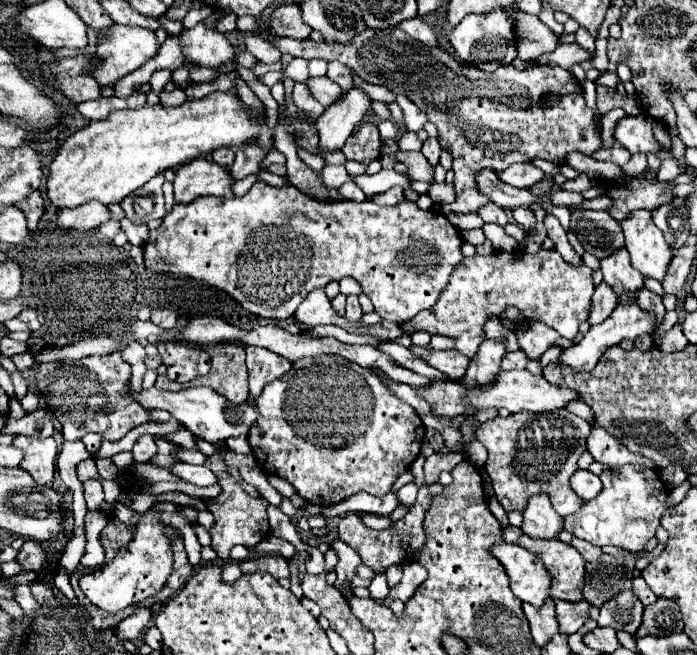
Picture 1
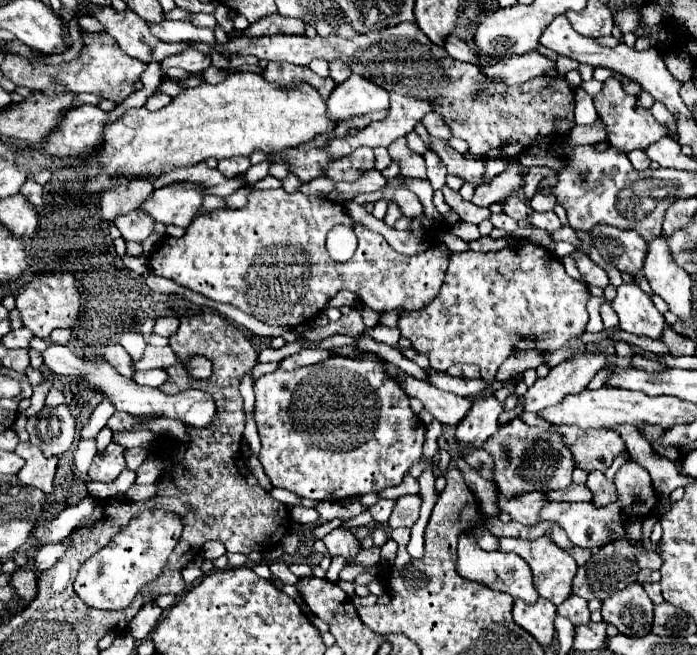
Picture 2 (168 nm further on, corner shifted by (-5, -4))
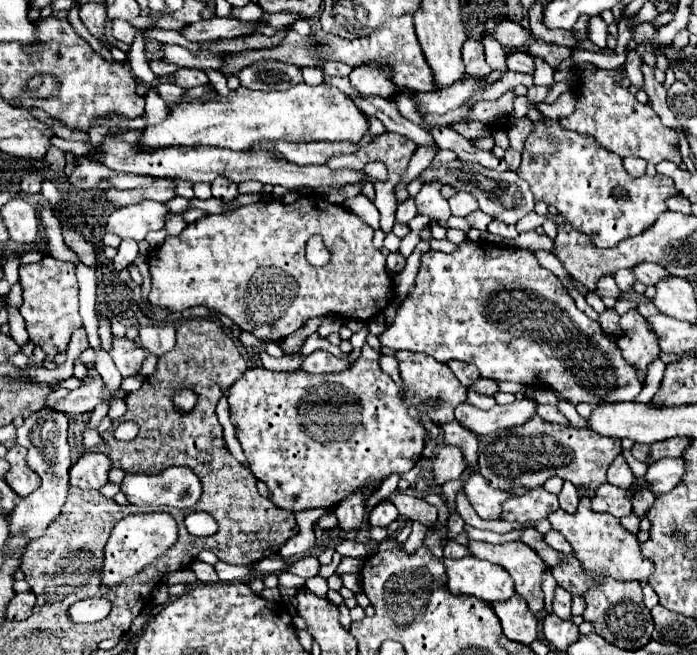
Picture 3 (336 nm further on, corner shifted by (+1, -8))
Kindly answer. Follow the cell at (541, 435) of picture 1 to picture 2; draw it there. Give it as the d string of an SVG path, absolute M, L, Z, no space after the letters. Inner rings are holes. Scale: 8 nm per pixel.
M495 436L487 438L481 446L485 452L493 456L493 478L499 492L505 498L515 498L525 492L551 492L565 488L571 484L571 474L577 468L571 450L563 444L563 436L555 436L551 440L531 440L531 438L503 438L497 440Z

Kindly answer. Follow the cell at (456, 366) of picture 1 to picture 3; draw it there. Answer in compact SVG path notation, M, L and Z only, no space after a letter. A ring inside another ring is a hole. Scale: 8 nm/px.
M449 360L447 366L453 370L453 374L457 376L457 380L463 386L467 386L467 388L471 388L477 382L477 378L479 378L479 372L477 372L477 368L473 368L473 364L459 362L459 360Z

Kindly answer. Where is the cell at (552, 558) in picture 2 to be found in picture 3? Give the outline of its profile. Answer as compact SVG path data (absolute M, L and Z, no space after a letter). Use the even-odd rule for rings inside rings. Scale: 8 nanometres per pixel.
M469 540L467 548L471 556L503 566L515 580L515 592L521 598L525 598L533 614L539 614L543 610L541 580L549 568L541 564L539 556L527 544L519 544L519 542L489 544L489 542Z

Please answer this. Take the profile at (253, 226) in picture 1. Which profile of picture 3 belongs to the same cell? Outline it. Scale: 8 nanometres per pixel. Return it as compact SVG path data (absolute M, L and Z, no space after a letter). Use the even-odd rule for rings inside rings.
M301 196L293 204L285 204L285 202L279 202L279 200L269 200L269 202L261 200L261 202L255 202L255 204L247 204L247 206L239 208L239 210L235 210L231 214L205 214L197 222L185 226L185 230L179 236L167 236L165 244L149 254L147 262L149 262L151 276L153 276L149 302L153 306L157 306L157 308L167 308L169 312L183 312L185 308L191 308L191 306L207 306L207 308L211 308L211 310L215 310L219 314L229 316L241 330L249 330L255 338L269 340L269 342L281 342L289 334L299 330L309 318L317 318L317 316L325 316L325 314L337 314L337 316L343 316L347 320L355 318L355 320L363 320L365 322L371 316L383 312L385 304L393 298L393 284L391 284L389 274L385 272L385 256L381 254L381 250L373 248L371 240L373 240L373 228L369 224L365 224L351 210L327 202L327 198L323 198L323 196ZM313 234L319 234L323 238L325 246L331 252L331 262L327 266L323 266L323 268L311 266L307 262L307 258L305 258L305 244L307 244L307 238L313 236Z

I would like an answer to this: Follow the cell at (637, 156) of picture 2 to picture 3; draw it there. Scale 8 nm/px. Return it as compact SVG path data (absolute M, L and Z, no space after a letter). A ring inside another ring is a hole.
M623 158L623 164L625 164L625 170L627 170L631 176L643 176L643 174L645 174L647 162L641 160L641 158Z

